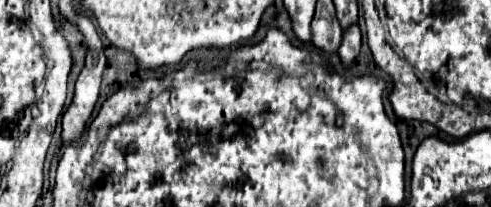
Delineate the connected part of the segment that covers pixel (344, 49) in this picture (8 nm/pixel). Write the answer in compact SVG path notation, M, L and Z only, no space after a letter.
M353 25L343 33L343 43L339 47L339 57L343 67L351 67L359 51L361 51L361 33L359 33L359 27Z

